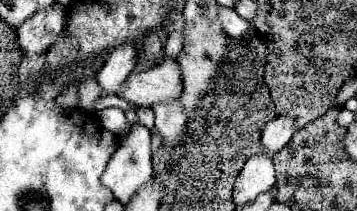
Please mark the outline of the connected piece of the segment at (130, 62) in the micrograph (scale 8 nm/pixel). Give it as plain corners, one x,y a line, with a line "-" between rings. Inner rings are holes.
120,45
116,47
100,73
96,75
102,95
112,95
118,91
118,87
126,81
130,71
136,65
136,49
132,45

